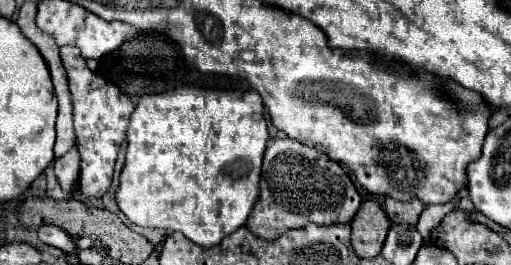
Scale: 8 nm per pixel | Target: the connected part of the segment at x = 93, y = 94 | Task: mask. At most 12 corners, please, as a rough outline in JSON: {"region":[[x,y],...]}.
{"region":[[63,46],[81,192],[111,186],[133,102]]}

